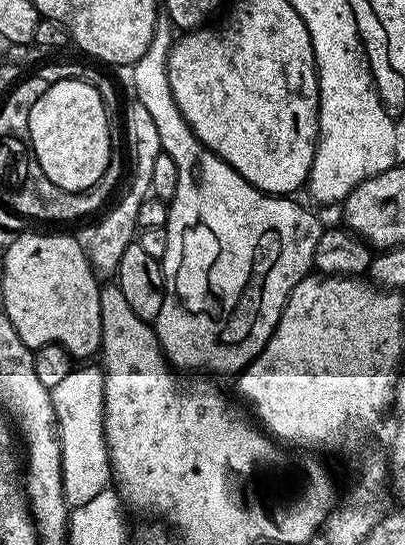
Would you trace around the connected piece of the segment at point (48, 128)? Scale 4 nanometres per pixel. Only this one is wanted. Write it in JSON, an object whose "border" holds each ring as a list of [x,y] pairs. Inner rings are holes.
{"border":[[[78,79],[49,84],[28,116],[28,139],[46,177],[72,193],[94,187],[102,179],[114,152],[102,98],[90,83]]]}

